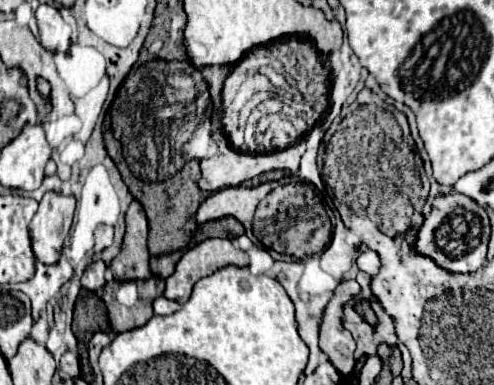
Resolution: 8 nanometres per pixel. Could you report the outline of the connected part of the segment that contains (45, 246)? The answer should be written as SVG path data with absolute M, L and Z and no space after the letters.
M47 192L39 202L39 210L29 224L31 248L43 264L55 264L61 256L65 238L69 236L75 212L75 198Z

